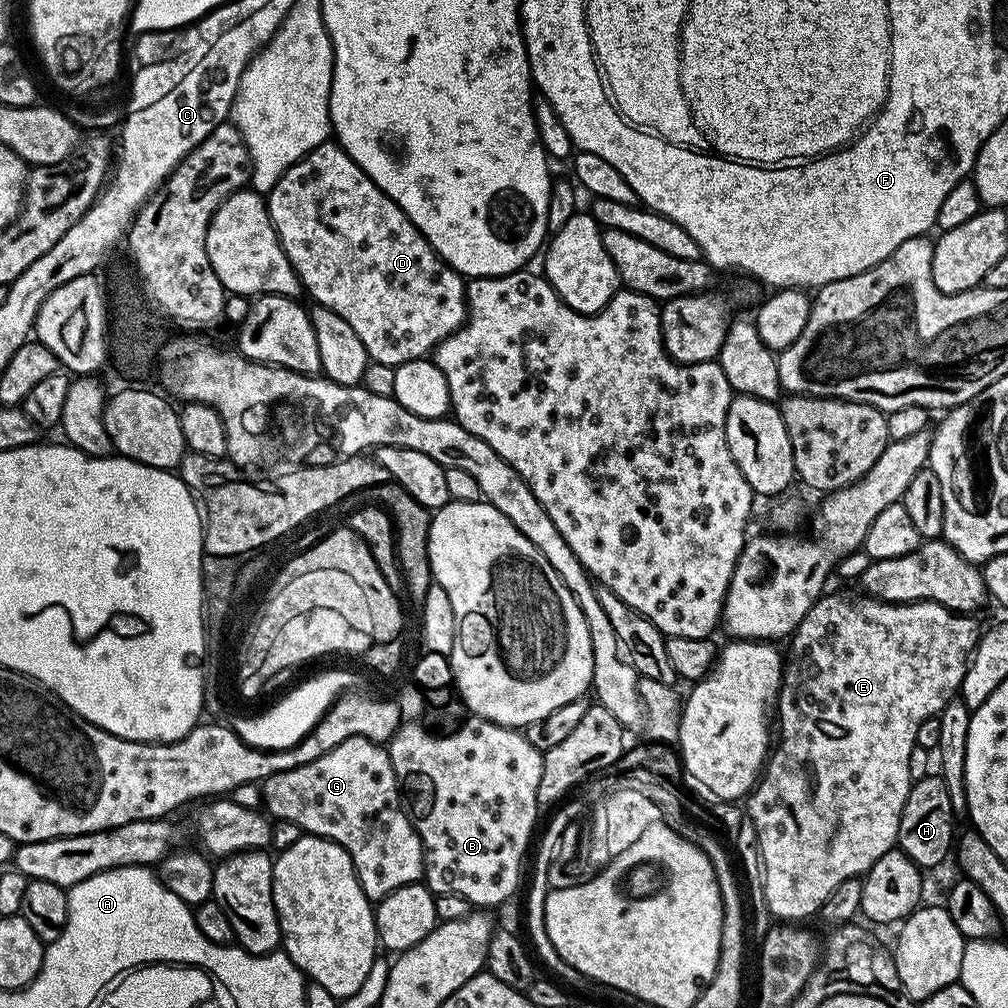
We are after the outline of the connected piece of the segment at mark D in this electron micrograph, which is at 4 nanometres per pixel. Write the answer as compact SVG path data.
M339 143L319 144L314 150L310 150L310 154L303 156L297 164L290 166L290 170L286 170L286 174L282 174L282 178L278 178L278 182L268 191L266 196L270 201L270 211L274 217L272 225L278 234L286 258L290 258L294 270L298 274L303 291L309 292L317 305L328 307L350 324L351 329L361 339L362 346L368 351L369 361L376 363L377 360L380 364L395 366L405 364L407 360L419 360L427 357L436 345L441 344L448 336L455 334L464 324L468 314L465 277L454 271L433 250L430 242L412 225L410 218L404 214L404 211L364 173L362 166L358 166L358 162L354 162L354 158L350 158L350 154L346 154L346 150L341 148Z

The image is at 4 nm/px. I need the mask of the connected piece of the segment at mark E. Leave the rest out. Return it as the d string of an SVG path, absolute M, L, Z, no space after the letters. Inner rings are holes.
M857 594L856 597L828 595L821 595L790 637L792 645L788 652L786 648L784 679L780 682L778 697L780 745L777 748L775 745L774 751L767 757L766 767L746 800L746 814L754 822L754 830L758 830L760 862L764 873L763 907L768 908L769 914L777 916L777 921L780 922L804 922L807 916L815 917L836 887L847 879L863 877L874 866L874 862L882 858L882 854L897 847L900 815L914 783L910 776L910 754L916 747L918 726L922 726L926 718L939 717L943 708L951 700L957 699L960 683L981 633L971 615L952 612L946 606L935 604L933 600L919 600L913 604L887 604L885 600L876 600L873 596L863 594Z

